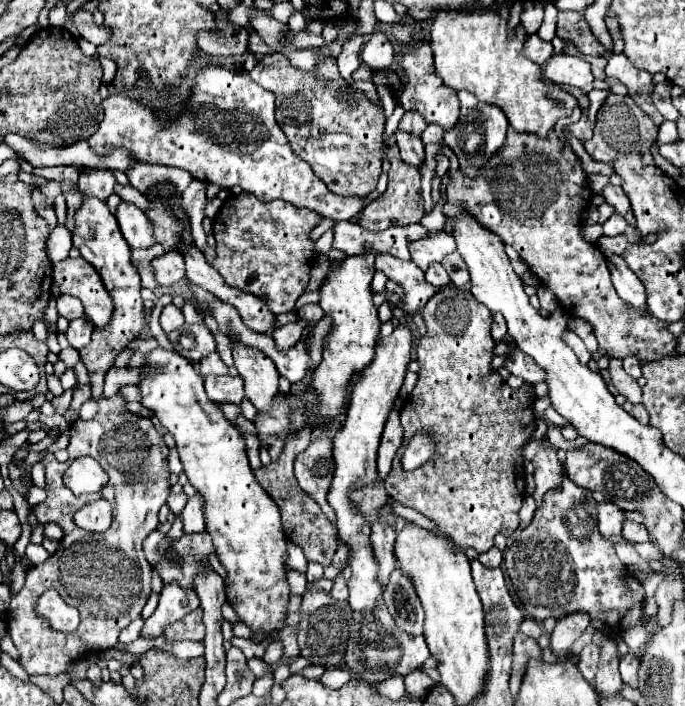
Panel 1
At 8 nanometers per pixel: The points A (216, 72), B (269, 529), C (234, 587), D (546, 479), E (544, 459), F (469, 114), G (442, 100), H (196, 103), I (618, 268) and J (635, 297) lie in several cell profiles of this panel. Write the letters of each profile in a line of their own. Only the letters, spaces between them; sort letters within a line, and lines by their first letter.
A H
B C
D E
F
G
I J

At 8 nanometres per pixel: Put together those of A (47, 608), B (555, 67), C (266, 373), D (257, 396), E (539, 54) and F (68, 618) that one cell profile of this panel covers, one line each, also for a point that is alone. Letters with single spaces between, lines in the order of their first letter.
A F
B
C D
E

